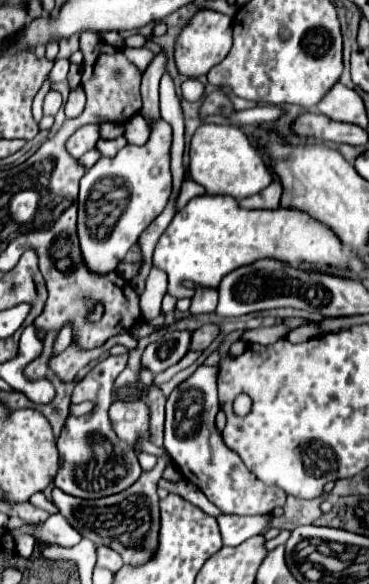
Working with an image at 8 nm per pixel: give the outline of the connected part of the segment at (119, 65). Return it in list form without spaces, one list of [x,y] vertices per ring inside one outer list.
[[[83,31],[81,33],[81,51],[85,55],[81,87],[87,93],[87,105],[79,117],[67,119],[63,123],[63,127],[57,131],[57,135],[53,139],[59,139],[59,143],[63,143],[63,139],[69,139],[69,135],[75,133],[77,127],[83,127],[87,123],[105,123],[105,121],[127,123],[141,109],[141,93],[139,93],[141,73],[133,63],[127,61],[127,57],[117,47],[101,41],[101,37],[97,33]]]

